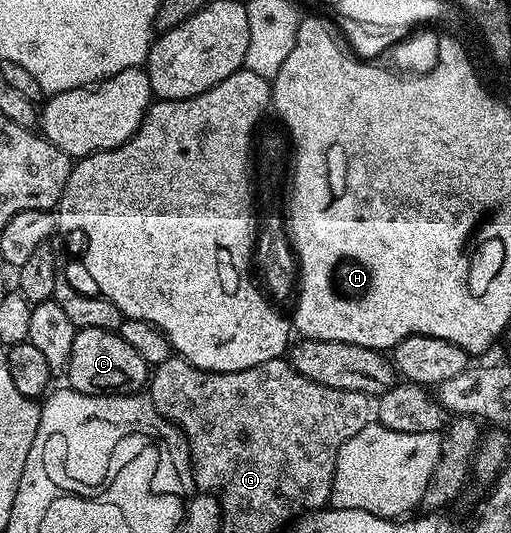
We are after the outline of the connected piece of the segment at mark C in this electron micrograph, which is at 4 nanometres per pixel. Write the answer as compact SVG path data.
M89 327L76 332L73 339L73 351L65 370L66 384L79 393L105 393L116 391L139 391L148 384L149 366L118 332L110 329Z

